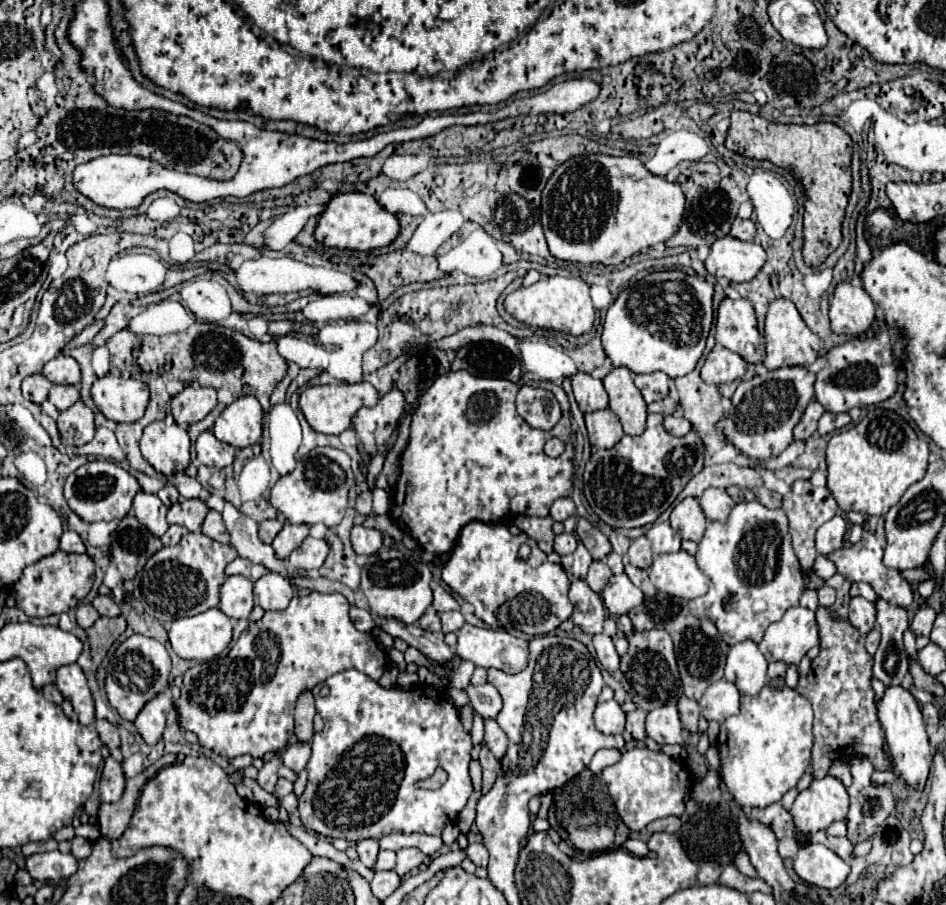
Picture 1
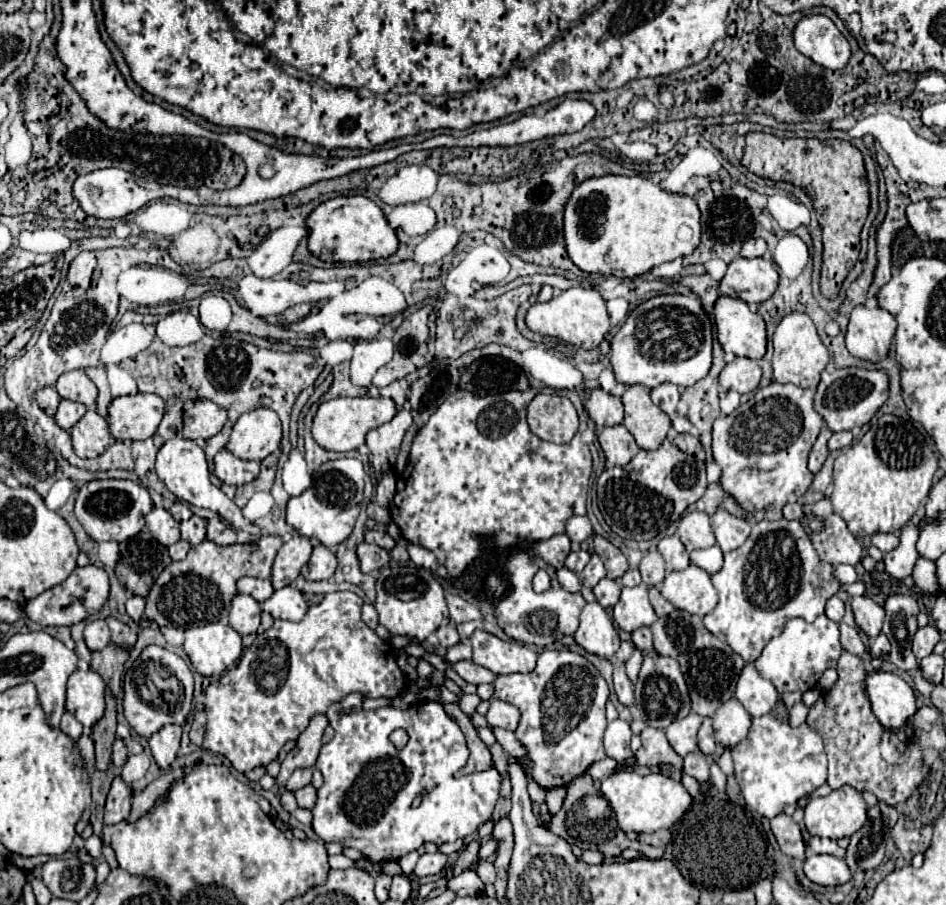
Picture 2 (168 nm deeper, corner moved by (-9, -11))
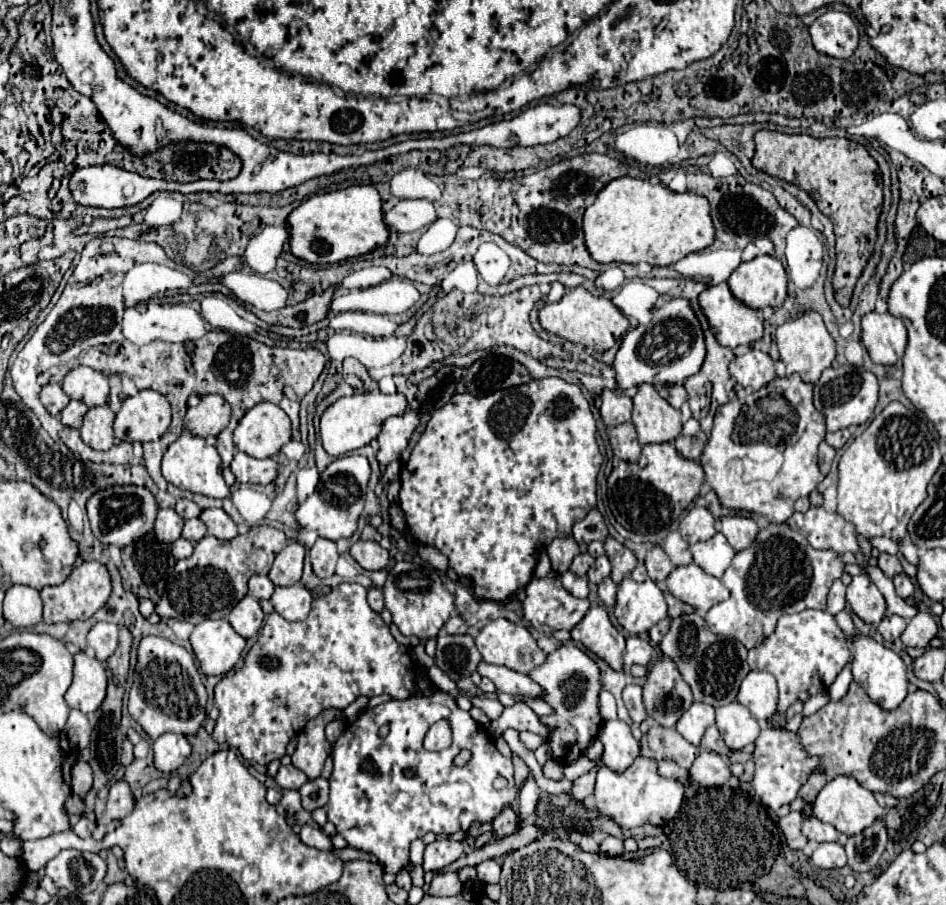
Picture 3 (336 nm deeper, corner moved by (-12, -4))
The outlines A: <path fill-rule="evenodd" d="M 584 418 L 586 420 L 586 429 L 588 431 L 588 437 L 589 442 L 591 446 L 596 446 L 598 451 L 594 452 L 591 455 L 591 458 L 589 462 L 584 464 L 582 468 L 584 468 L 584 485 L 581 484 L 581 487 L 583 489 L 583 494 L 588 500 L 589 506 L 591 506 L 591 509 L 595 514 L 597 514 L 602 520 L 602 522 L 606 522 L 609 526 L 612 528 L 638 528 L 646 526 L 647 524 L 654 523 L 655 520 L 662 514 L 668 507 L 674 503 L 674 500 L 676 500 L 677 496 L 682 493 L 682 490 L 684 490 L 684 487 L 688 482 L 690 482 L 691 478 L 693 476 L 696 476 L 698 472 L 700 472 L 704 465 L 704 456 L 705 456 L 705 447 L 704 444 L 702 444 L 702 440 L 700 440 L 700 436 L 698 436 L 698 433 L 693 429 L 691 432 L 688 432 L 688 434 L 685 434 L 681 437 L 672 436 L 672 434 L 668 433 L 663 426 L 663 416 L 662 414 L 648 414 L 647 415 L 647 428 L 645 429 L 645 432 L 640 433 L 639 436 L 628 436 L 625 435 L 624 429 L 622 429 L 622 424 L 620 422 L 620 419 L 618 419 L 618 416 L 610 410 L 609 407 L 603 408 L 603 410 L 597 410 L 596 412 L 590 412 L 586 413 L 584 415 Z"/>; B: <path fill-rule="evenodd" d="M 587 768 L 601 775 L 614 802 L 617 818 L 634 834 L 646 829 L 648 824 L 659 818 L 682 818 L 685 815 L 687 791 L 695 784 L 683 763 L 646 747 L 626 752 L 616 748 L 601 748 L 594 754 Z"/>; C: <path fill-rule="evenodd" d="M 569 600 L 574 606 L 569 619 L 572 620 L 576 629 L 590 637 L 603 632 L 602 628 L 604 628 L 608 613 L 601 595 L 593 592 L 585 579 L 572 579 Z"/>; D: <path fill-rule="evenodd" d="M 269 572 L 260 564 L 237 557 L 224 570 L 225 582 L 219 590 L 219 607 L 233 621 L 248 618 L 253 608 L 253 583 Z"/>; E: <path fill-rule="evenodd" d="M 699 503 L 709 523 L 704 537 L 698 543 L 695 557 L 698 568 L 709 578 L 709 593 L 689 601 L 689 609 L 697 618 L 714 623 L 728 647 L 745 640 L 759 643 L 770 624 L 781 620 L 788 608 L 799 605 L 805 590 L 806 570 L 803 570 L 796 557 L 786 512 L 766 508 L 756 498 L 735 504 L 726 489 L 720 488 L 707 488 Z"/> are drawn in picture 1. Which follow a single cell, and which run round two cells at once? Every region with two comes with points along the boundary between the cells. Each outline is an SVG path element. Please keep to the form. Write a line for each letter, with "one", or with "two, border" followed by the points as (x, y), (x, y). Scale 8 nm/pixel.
A: two, border (624, 434), (608, 449), (598, 449)
B: two, border (623, 751), (619, 760), (608, 765), (600, 774)
C: one
D: two, border (227, 576), (239, 574), (253, 582)
E: two, border (735, 504), (728, 512), (726, 520), (723, 522), (715, 520), (709, 522)

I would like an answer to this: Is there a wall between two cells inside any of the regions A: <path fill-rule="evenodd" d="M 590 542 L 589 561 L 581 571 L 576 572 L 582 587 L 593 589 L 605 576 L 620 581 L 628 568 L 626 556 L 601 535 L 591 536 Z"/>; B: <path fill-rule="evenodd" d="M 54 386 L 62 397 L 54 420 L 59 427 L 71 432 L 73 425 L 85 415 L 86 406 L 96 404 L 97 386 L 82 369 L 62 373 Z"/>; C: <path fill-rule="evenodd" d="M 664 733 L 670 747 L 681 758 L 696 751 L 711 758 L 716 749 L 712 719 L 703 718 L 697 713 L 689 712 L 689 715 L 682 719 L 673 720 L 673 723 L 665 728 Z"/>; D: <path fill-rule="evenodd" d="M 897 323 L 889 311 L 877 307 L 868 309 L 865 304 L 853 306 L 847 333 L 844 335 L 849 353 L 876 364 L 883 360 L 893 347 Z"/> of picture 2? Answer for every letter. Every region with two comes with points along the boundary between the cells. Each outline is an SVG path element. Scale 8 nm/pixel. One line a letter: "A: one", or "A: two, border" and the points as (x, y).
A: two, border (591, 551), (603, 563), (606, 575)
B: two, border (62, 399), (68, 398), (86, 405)
C: two, border (704, 718), (697, 729), (695, 737), (698, 750)
D: one

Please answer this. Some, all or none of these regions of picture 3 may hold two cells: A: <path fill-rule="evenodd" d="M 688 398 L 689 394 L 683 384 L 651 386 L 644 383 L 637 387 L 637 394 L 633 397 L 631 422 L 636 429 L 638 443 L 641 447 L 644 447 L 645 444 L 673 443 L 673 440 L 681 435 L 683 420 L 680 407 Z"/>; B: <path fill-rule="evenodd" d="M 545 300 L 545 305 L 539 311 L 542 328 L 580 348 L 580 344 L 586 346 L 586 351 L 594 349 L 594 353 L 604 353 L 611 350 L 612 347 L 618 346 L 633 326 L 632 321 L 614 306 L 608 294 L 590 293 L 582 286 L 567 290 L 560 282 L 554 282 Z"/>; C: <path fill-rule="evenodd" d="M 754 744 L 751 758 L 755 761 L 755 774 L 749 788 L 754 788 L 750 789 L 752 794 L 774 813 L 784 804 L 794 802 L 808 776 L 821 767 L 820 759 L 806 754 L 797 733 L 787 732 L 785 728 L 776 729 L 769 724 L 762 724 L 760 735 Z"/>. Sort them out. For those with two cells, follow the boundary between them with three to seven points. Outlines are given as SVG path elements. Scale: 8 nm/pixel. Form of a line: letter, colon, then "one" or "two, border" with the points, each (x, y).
A: two, border (658, 386), (656, 390), (673, 407), (679, 409)
B: two, border (567, 290), (558, 301), (546, 302)
C: one

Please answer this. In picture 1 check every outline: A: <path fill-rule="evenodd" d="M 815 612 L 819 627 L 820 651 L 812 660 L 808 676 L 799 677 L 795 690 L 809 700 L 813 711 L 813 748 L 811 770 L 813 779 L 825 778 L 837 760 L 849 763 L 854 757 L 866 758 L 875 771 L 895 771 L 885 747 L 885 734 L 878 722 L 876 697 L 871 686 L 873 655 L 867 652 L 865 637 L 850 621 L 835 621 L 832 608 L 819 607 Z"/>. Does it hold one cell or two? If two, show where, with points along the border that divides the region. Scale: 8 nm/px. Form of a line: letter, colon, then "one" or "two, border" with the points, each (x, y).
A: one

